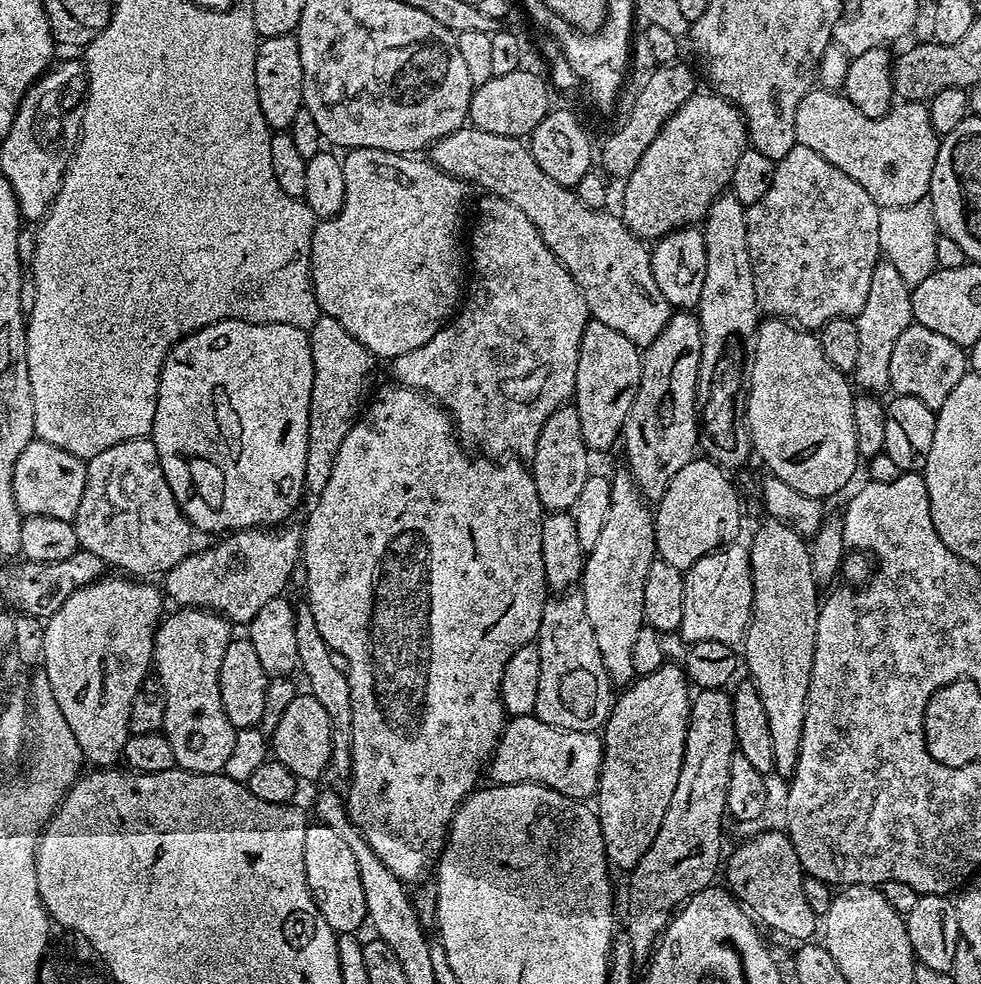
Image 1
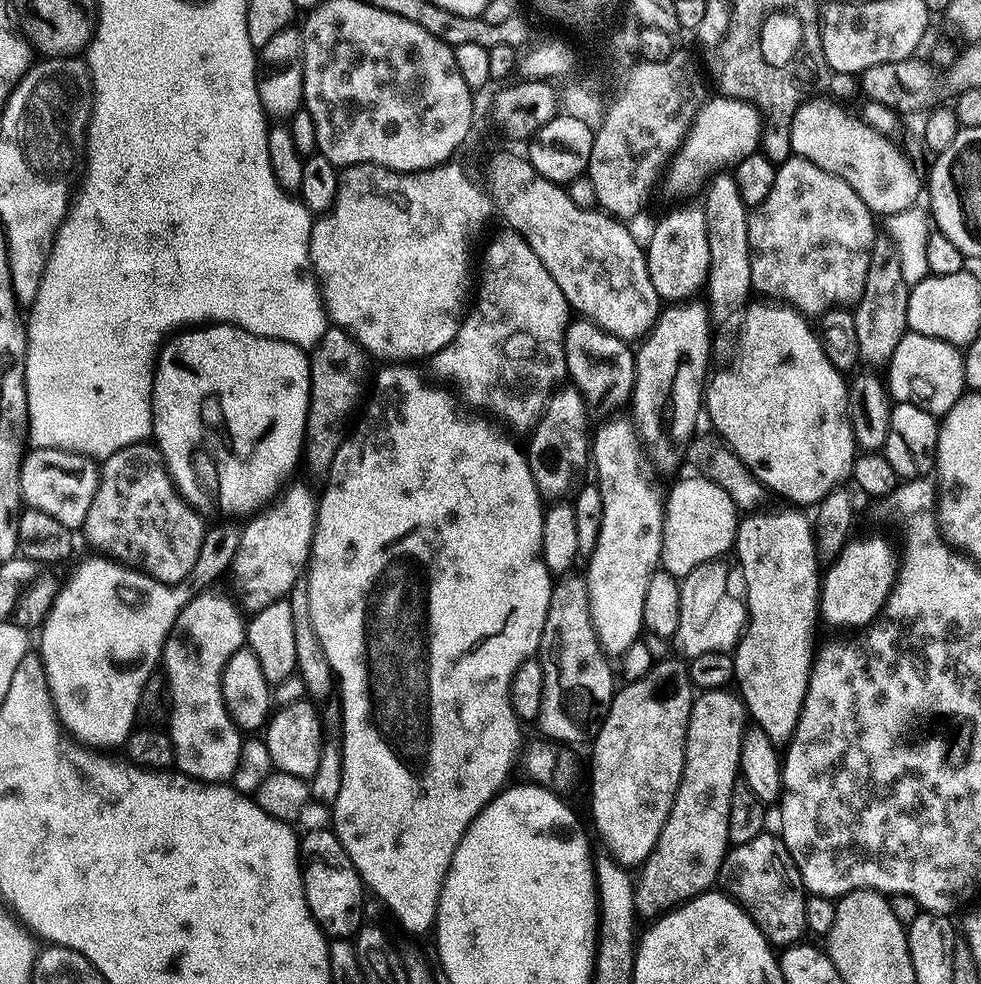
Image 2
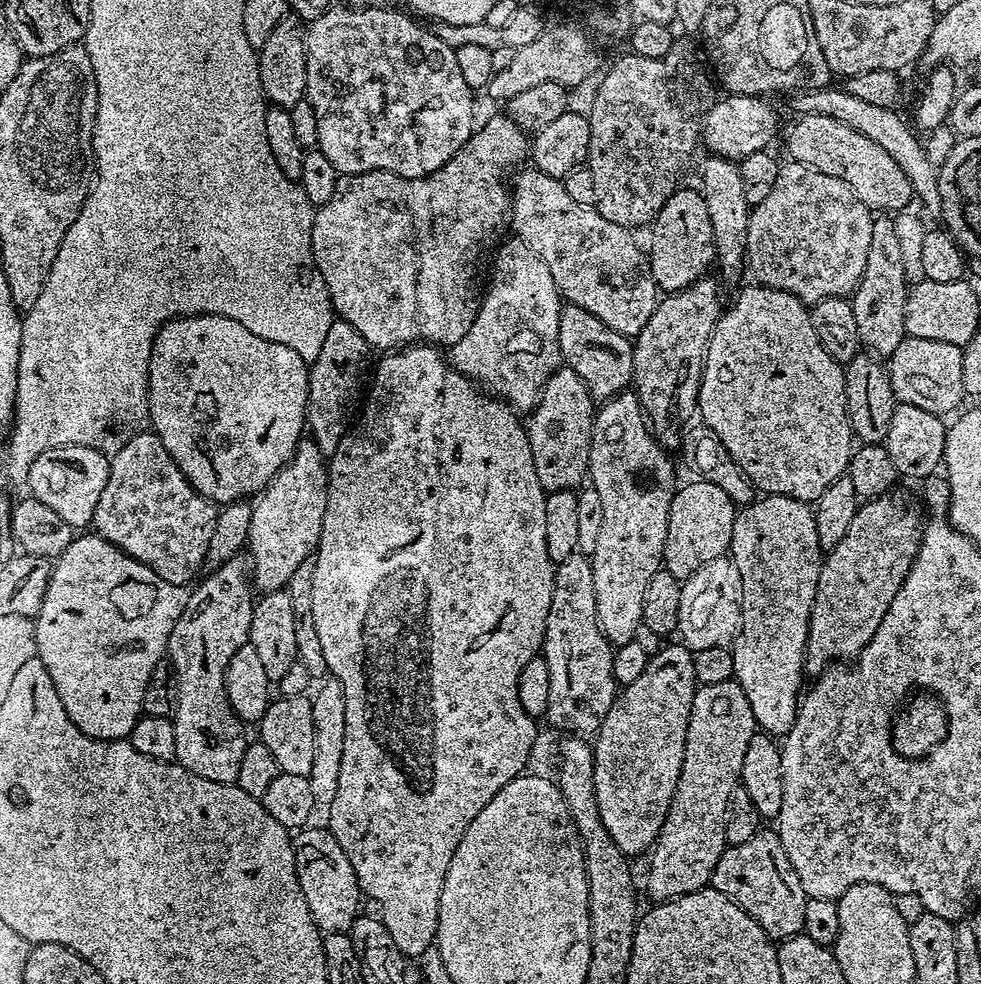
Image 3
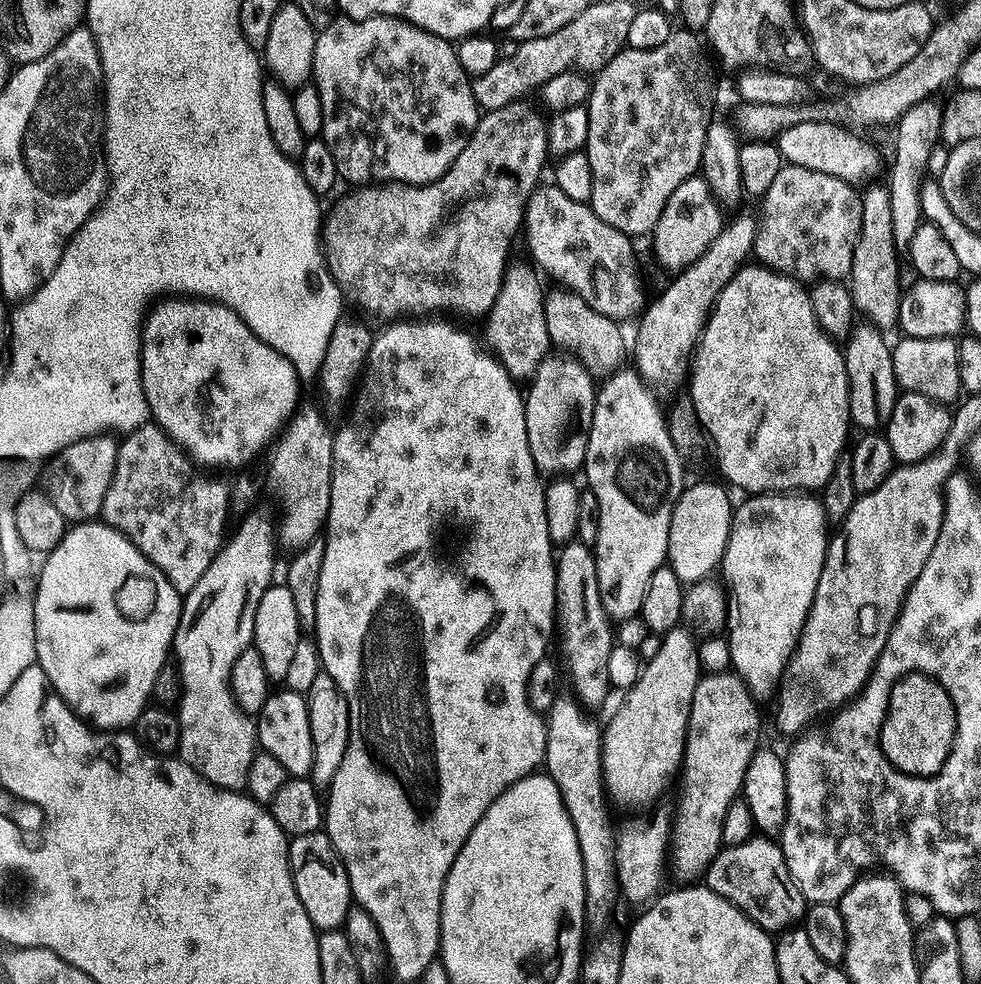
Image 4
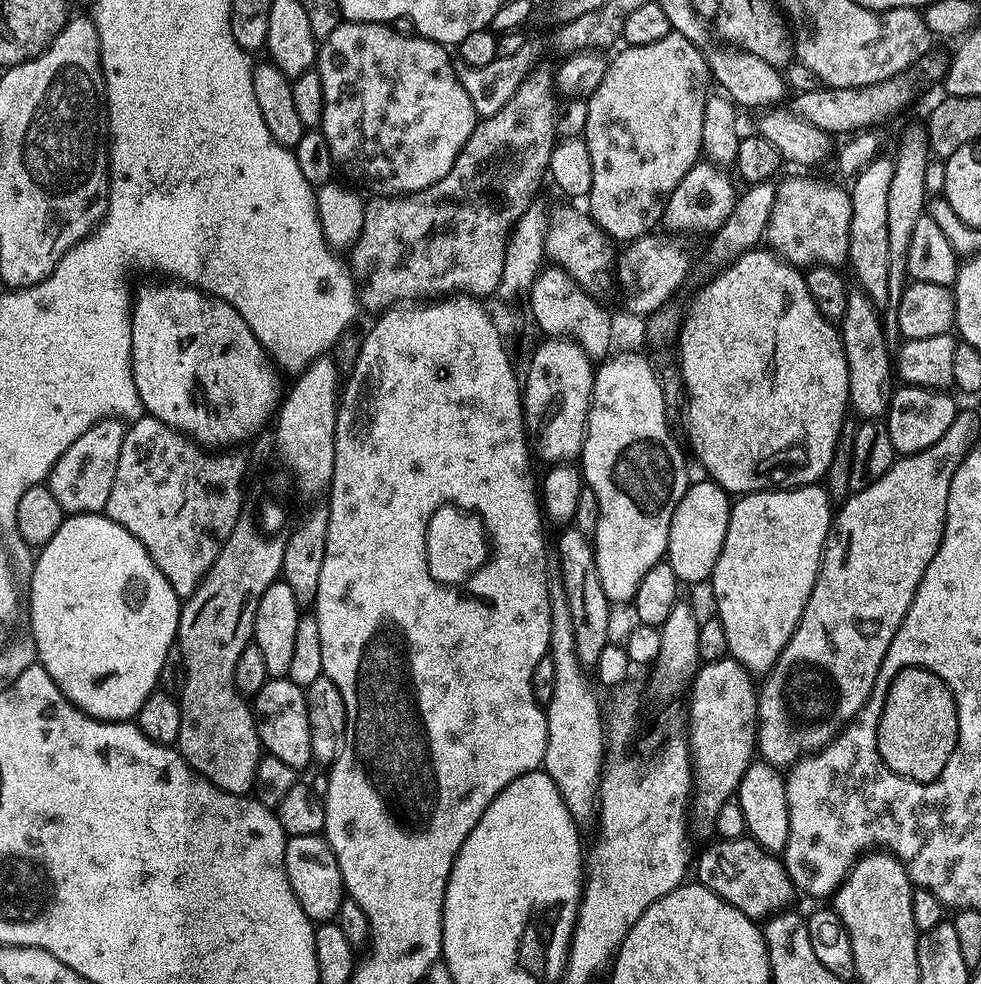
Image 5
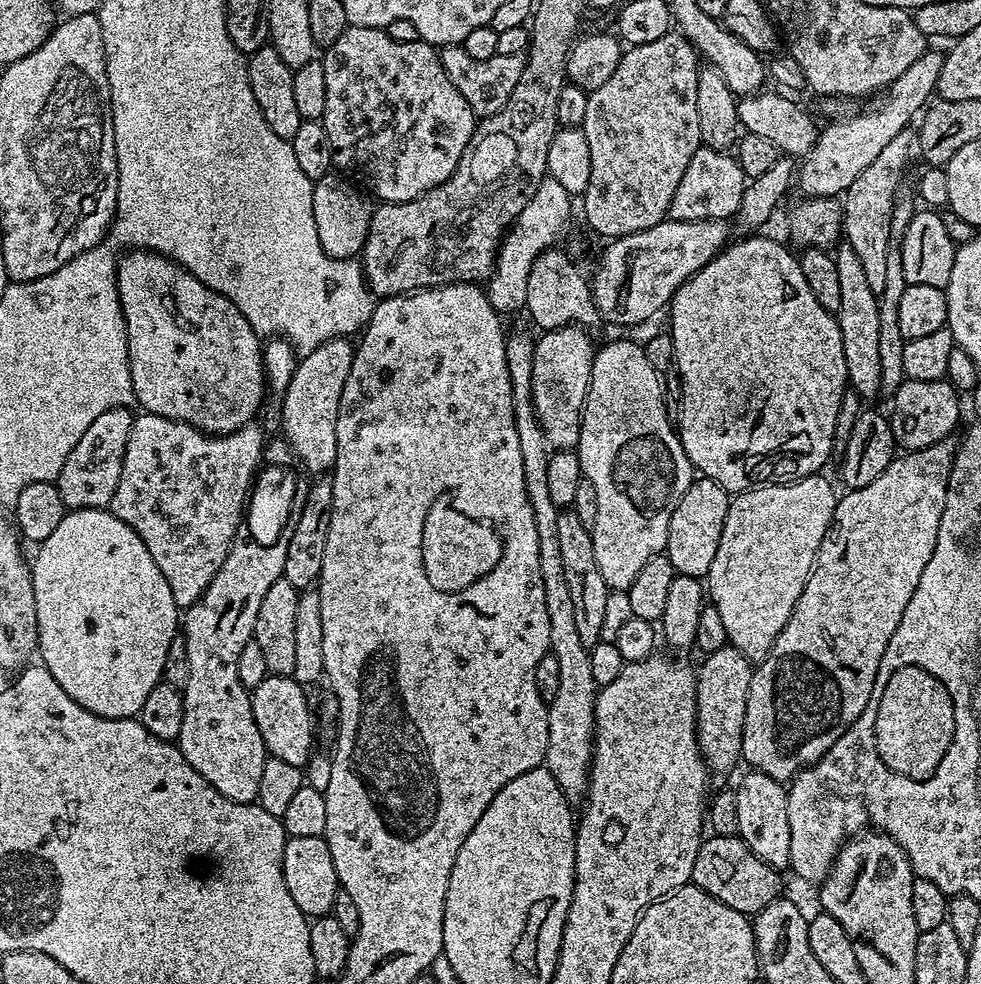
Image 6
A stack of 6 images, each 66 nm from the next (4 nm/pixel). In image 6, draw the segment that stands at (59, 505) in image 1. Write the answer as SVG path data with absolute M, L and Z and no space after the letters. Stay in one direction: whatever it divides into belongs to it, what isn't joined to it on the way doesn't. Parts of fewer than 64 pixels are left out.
M123 407L111 408L106 410L106 414L98 414L98 418L94 418L90 430L86 430L86 434L82 434L82 438L78 438L78 446L74 446L74 450L70 450L70 454L62 462L62 468L57 473L54 483L58 494L62 494L62 502L65 509L107 509L111 505L114 498L114 490L118 488L118 478L121 477L122 458L126 452L126 438L130 438L130 426L134 419L133 413L130 414L128 412L131 411L127 407Z

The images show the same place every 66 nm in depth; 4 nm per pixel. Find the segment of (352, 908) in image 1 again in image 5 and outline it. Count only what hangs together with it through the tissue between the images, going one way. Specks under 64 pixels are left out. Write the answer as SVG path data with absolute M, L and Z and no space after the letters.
M323 835L288 836L287 842L284 869L290 882L290 890L294 890L294 898L298 898L298 906L302 906L302 910L306 910L306 914L314 922L335 921L340 915L346 893L342 870L338 866L334 850Z

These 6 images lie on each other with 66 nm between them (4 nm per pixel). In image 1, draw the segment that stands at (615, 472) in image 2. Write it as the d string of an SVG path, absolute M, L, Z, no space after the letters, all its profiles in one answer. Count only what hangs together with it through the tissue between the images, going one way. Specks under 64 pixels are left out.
M627 475L612 476L612 497L610 498L610 514L606 514L606 526L602 526L602 535L598 537L598 546L587 553L582 577L582 591L586 602L586 618L594 630L594 639L598 642L598 654L602 656L602 666L606 670L609 681L613 685L627 686L633 683L636 671L632 665L634 654L634 638L638 638L644 623L644 591L646 590L646 574L650 574L650 566L656 555L656 526L651 511L644 509L645 503L638 495L635 485Z

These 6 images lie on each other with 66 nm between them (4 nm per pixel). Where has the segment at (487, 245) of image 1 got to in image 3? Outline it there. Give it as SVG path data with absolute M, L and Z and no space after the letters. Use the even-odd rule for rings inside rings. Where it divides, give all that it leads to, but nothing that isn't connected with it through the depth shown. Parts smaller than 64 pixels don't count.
M505 239L495 249L497 252L492 260L492 277L486 280L487 287L489 284L492 289L483 293L480 308L476 311L470 330L466 330L466 334L462 334L462 338L458 338L458 342L451 345L450 363L456 371L475 381L487 395L504 401L517 413L528 414L536 407L548 379L562 367L558 342L562 297L546 262L542 262L542 258L538 258L538 254L530 250L525 240L511 239ZM492 323L512 323L516 329L509 336L504 336L492 344Z

